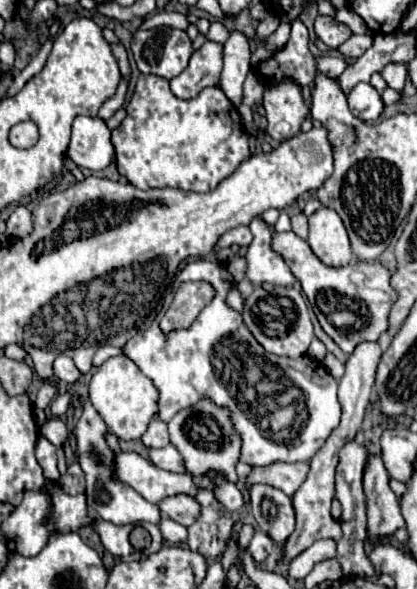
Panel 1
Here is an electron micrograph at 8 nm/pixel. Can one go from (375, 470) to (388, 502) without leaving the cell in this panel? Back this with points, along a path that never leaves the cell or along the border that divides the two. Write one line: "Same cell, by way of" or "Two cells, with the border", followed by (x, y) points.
Same cell, by way of (381, 478)

